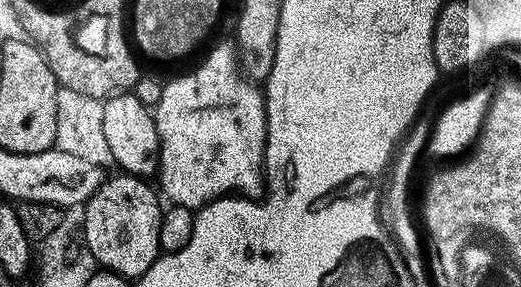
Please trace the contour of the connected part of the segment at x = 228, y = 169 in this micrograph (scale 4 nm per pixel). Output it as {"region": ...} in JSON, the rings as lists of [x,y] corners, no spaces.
{"region":[[[232,44],[217,45],[205,58],[201,65],[194,67],[190,73],[185,73],[182,77],[177,77],[174,81],[165,81],[161,86],[161,98],[155,106],[153,122],[157,124],[159,131],[159,147],[161,148],[161,164],[157,167],[156,180],[161,180],[159,184],[160,192],[166,202],[182,205],[191,210],[198,210],[203,205],[216,201],[218,197],[226,195],[244,195],[256,198],[263,189],[263,170],[265,168],[265,95],[264,92],[254,82],[246,79],[239,72],[239,58],[236,48]]]}

